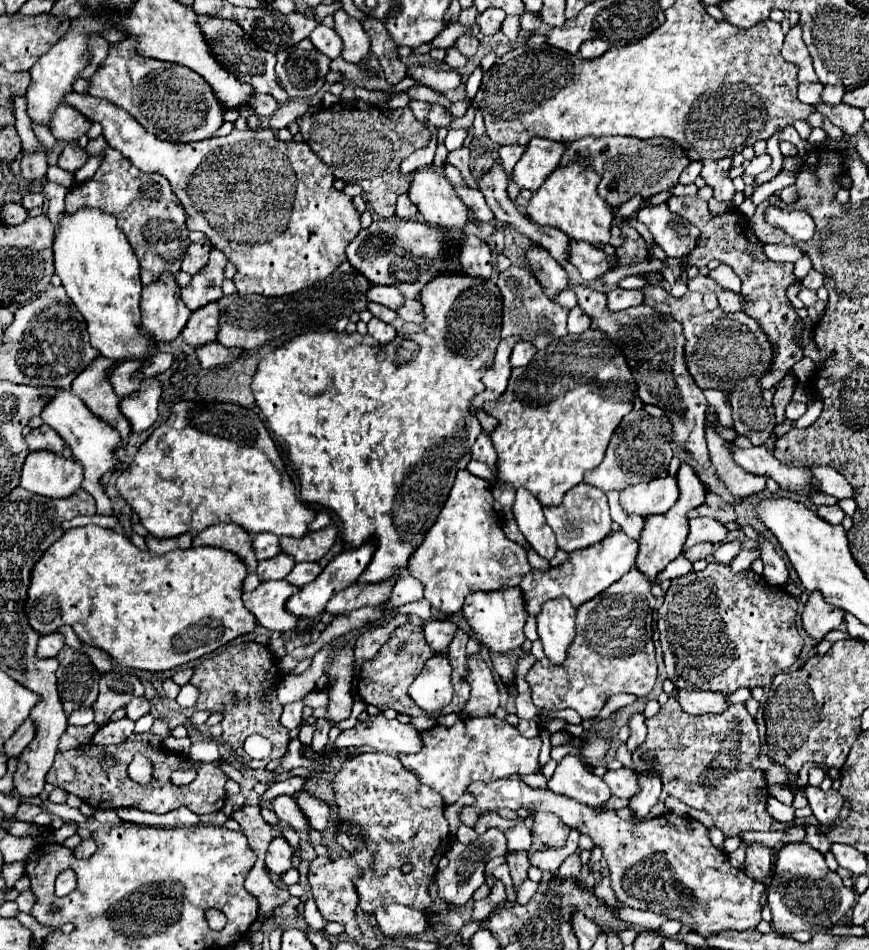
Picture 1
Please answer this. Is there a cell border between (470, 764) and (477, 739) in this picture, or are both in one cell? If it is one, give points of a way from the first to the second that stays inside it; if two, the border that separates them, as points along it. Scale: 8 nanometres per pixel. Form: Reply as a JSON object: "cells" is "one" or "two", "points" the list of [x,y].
{"cells":"one","points":[[472,752]]}

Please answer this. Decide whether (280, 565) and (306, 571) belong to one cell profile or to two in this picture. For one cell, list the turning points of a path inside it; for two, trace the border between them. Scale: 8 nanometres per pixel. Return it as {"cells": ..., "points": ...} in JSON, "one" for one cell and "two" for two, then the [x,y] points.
{"cells":"two","points":[[285,579],[287,577],[287,574],[289,574],[289,572],[293,570],[293,566],[295,566],[296,563]]}

